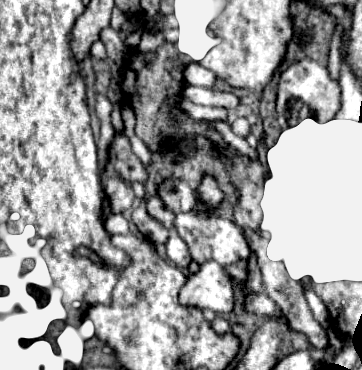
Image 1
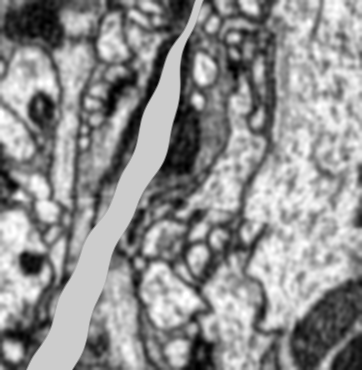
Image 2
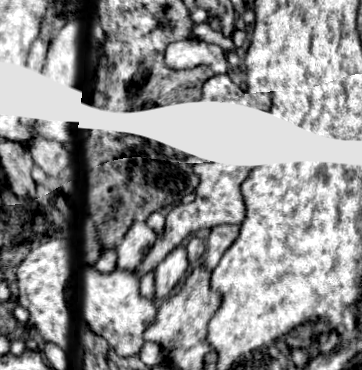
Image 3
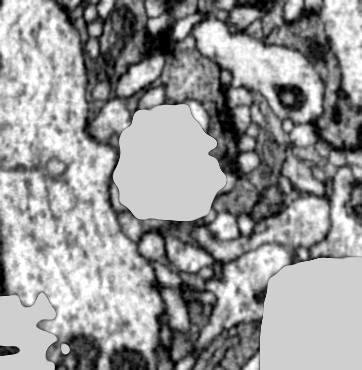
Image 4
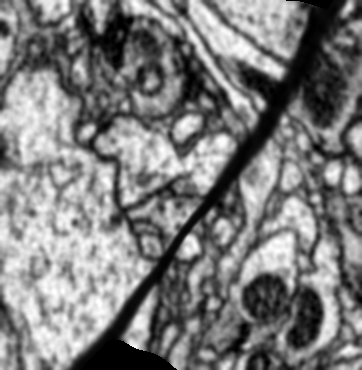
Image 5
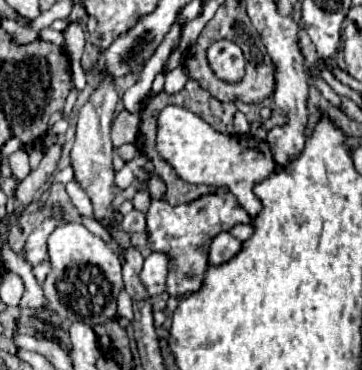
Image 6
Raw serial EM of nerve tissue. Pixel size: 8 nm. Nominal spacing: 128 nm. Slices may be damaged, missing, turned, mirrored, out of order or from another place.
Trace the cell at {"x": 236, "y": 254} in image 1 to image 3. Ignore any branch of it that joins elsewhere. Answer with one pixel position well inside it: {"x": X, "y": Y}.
{"x": 141, "y": 239}

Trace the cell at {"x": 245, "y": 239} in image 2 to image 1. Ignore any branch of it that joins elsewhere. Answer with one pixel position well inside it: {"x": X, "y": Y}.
{"x": 115, "y": 224}

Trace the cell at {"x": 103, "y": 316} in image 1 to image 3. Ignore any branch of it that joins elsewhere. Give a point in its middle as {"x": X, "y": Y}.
{"x": 183, "y": 323}

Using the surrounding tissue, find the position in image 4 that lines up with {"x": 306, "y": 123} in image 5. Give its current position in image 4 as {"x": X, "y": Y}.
{"x": 315, "y": 123}

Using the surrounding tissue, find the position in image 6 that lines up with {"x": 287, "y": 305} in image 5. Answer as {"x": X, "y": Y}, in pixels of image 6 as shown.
{"x": 68, "y": 303}

